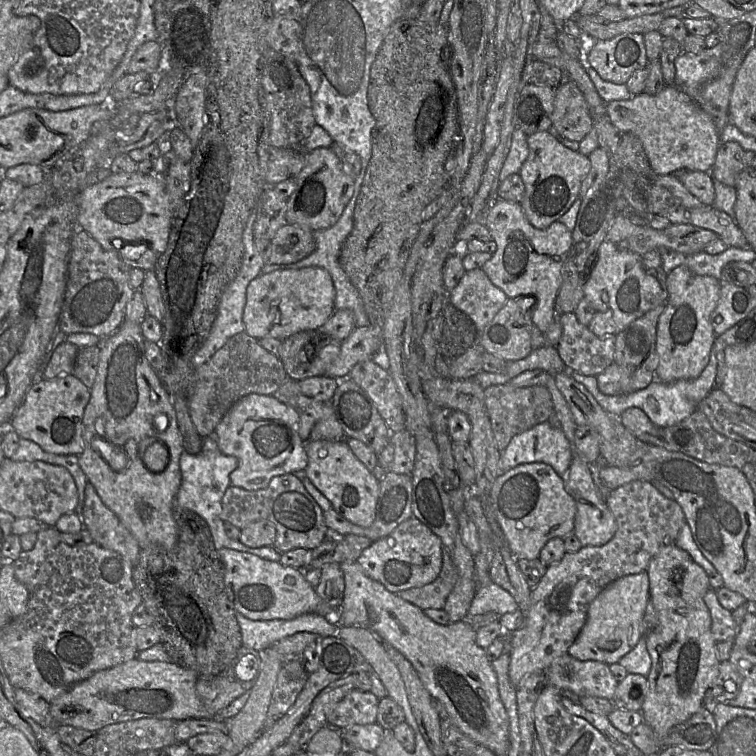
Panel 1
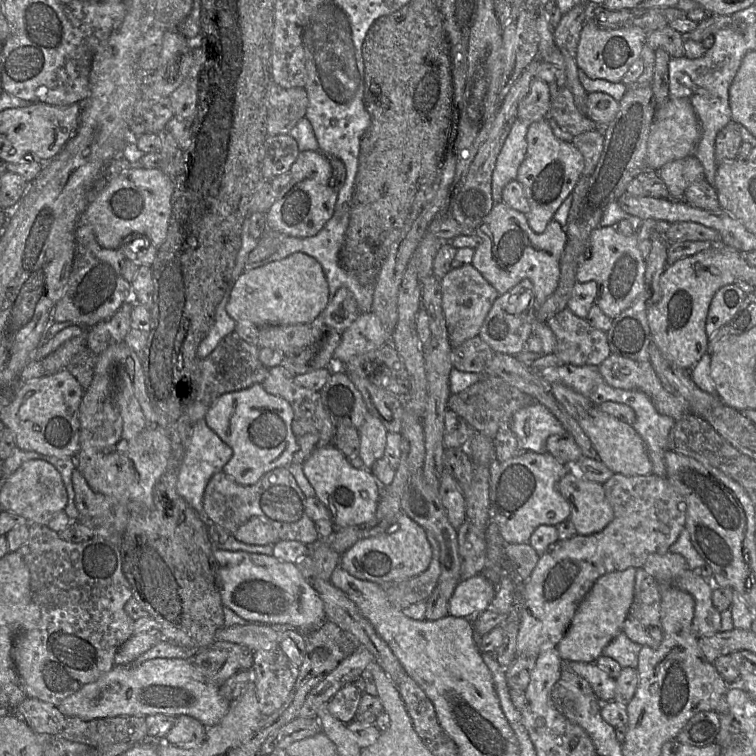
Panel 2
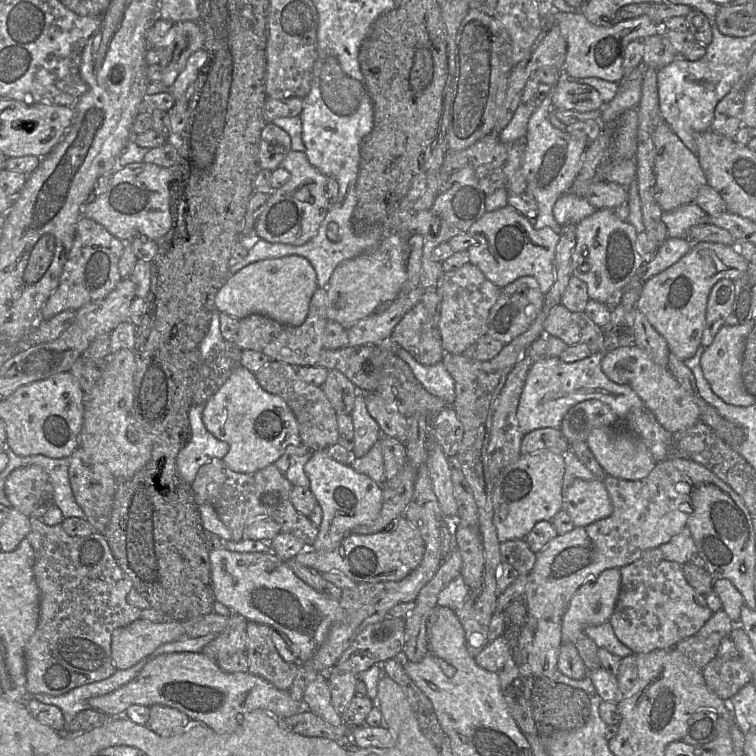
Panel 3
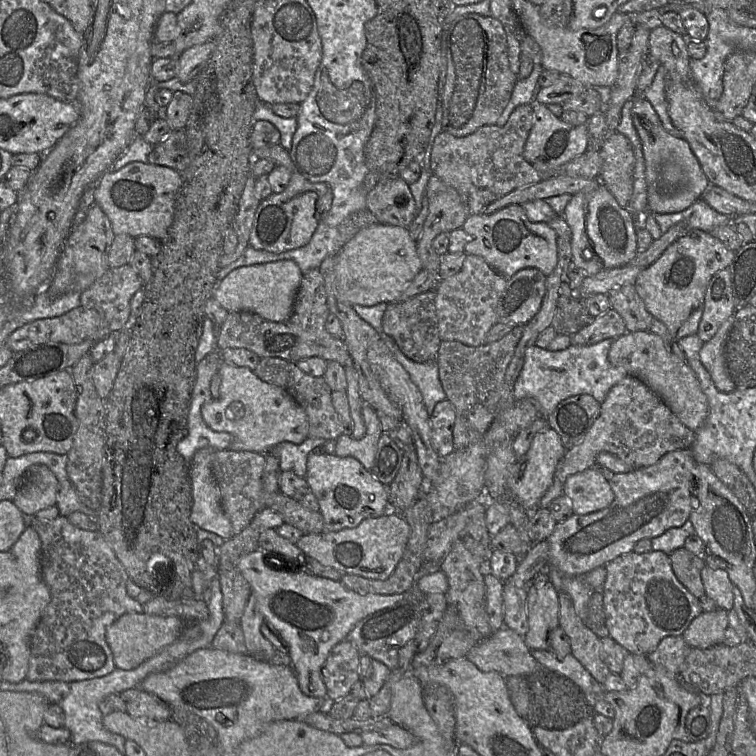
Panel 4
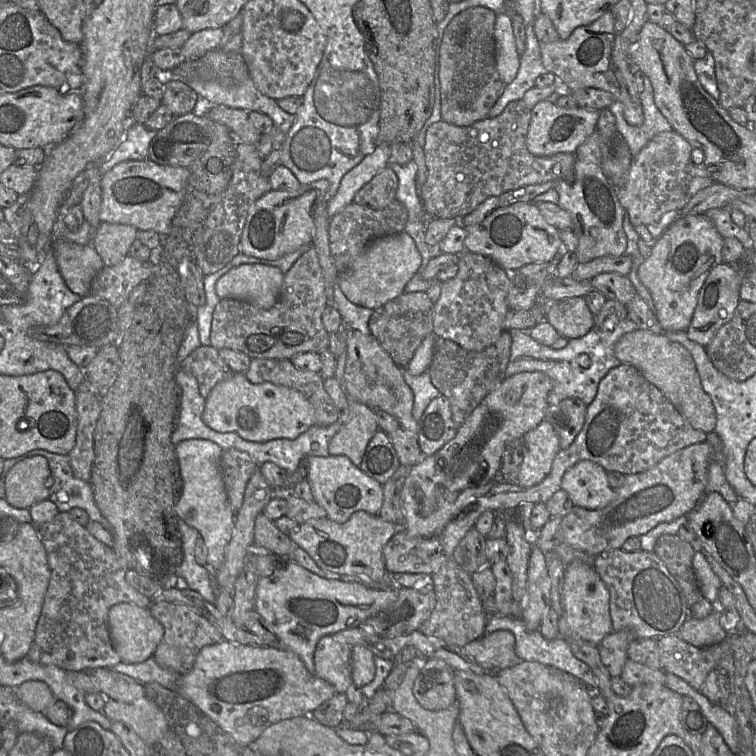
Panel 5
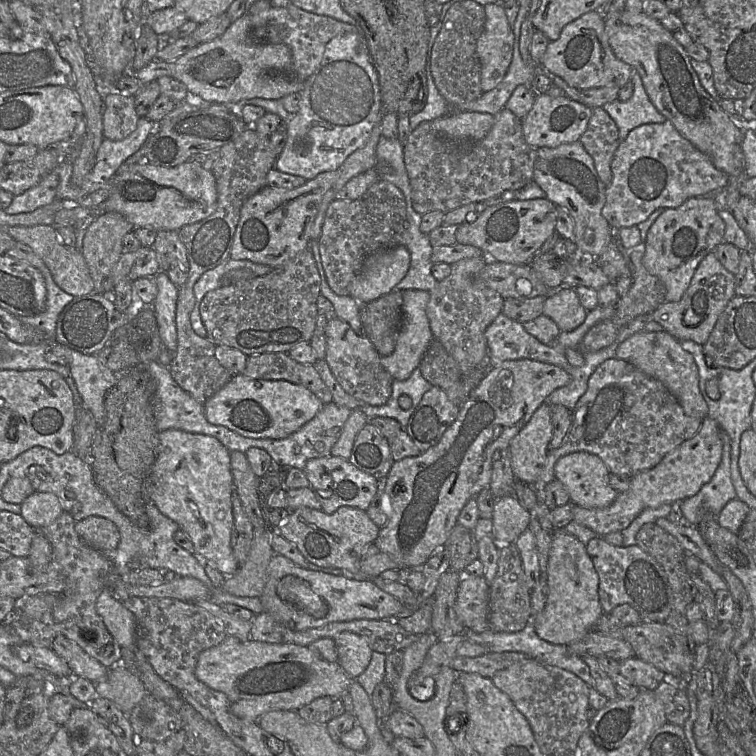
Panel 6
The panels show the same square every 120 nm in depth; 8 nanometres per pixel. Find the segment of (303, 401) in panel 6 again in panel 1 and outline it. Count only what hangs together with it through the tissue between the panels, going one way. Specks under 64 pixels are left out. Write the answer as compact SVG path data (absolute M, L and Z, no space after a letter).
M249 394L232 405L215 428L215 438L223 454L238 459L238 466L230 473L233 486L246 490L260 490L266 488L275 476L304 470L308 464L305 442L298 435L299 417L297 412L272 395Z

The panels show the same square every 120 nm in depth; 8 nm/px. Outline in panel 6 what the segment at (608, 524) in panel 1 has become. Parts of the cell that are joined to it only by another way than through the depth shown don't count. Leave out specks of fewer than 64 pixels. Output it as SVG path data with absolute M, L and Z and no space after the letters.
M574 452L561 457L555 465L555 478L567 489L570 501L584 508L606 508L618 492L609 481L605 463L588 452Z

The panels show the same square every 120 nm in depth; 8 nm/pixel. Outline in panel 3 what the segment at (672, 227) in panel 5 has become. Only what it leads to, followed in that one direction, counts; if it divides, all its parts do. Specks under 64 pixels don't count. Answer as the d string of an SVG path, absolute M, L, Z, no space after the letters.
M693 242L690 251L679 261L643 284L637 308L665 339L670 353L685 361L695 355L701 344L712 287L721 279L733 281L739 278L747 268L748 261L738 253L737 247Z

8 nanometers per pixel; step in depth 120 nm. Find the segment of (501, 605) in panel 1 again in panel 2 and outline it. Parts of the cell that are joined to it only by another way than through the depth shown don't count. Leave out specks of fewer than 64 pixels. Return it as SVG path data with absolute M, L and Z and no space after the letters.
M482 574L460 581L449 601L449 614L473 619L490 608L496 589Z

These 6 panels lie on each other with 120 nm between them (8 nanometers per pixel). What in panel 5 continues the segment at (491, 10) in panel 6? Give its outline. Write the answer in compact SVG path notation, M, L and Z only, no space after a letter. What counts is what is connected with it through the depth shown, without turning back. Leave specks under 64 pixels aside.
M506 13L496 14L494 40L496 69L501 80L507 85L517 75L520 56L516 49L512 23Z

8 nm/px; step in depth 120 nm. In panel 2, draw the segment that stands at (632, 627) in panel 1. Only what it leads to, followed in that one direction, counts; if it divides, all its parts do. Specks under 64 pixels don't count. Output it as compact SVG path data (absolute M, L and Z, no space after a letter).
M637 568L611 572L598 578L579 604L571 624L557 645L563 662L595 663L603 649L622 632L634 597L635 574Z

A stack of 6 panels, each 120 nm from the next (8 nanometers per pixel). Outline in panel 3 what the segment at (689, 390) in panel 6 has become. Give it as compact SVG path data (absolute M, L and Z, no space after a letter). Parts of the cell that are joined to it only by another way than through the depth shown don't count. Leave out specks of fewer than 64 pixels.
M625 346L606 351L601 368L613 382L630 386L655 415L657 421L670 433L685 430L700 421L699 407L694 399L676 381L668 368L653 362L638 346Z

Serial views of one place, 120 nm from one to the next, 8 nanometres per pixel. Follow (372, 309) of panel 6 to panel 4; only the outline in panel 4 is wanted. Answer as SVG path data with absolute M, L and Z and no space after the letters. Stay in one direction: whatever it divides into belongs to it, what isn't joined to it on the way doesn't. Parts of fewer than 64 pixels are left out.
M426 291L406 301L387 303L382 318L382 333L397 344L400 351L417 363L436 361L441 343L435 308L435 292Z

